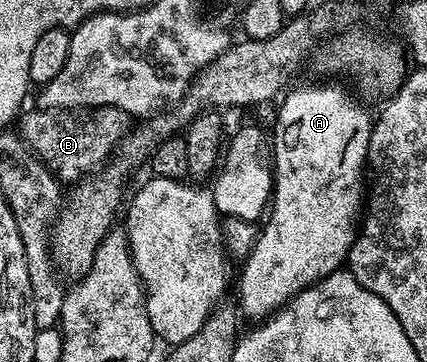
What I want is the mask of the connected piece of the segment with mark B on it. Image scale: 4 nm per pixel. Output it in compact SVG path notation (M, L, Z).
M117 107L35 110L25 110L19 116L18 134L28 150L40 160L43 170L64 185L75 185L99 172L117 154L130 131L130 116Z

